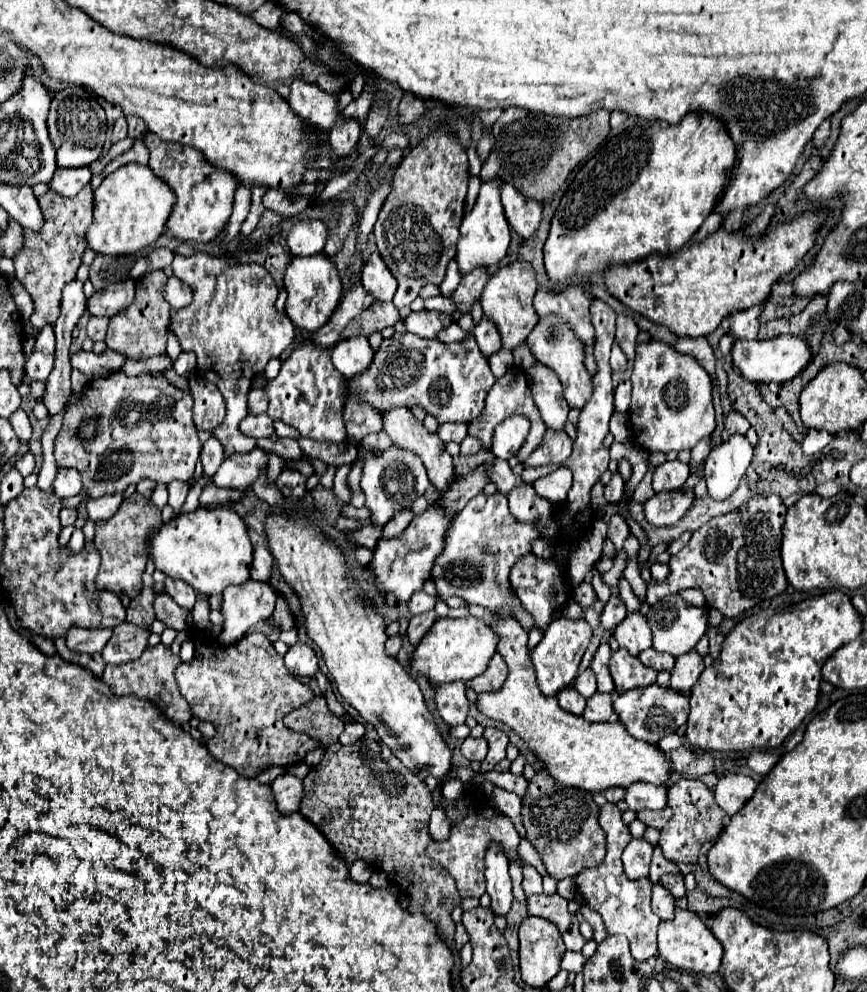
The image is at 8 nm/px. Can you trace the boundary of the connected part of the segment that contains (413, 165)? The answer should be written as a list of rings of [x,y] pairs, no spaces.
[[[443,127],[435,131],[431,137],[427,137],[421,145],[409,151],[409,155],[401,161],[401,165],[395,171],[393,179],[393,191],[387,197],[379,219],[375,223],[375,237],[377,247],[387,263],[393,277],[399,281],[399,289],[393,297],[393,303],[397,309],[409,307],[417,295],[419,289],[427,283],[439,285],[445,277],[445,269],[449,261],[455,257],[455,247],[459,239],[459,223],[463,219],[463,205],[467,197],[467,181],[469,181],[469,163],[463,147],[449,135],[449,129]]]

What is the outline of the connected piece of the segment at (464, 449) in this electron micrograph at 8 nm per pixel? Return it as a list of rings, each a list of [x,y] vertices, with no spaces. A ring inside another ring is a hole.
[[[467,435],[465,441],[461,443],[461,455],[473,455],[473,453],[477,453],[481,447],[483,447],[483,445],[479,443],[479,439]]]

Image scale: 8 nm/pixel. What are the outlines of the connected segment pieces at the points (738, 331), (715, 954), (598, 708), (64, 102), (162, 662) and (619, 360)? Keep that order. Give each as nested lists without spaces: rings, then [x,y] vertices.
[[[763,305],[759,307],[751,307],[739,313],[731,315],[731,335],[735,339],[757,339],[757,331],[759,331],[759,313],[761,313]]]
[[[675,909],[673,921],[661,921],[659,925],[659,955],[677,969],[709,975],[717,973],[723,957],[723,947],[713,937],[713,933],[703,925],[697,913],[687,909]]]
[[[595,693],[587,699],[583,719],[591,723],[605,723],[613,719],[613,699],[609,693]]]
[[[65,87],[53,97],[47,125],[49,137],[57,149],[59,167],[87,167],[99,159],[105,143],[107,119],[103,107],[83,87]]]
[[[157,645],[157,647],[147,647],[143,655],[137,661],[125,663],[125,665],[107,665],[103,671],[103,681],[111,687],[115,695],[137,695],[149,699],[155,707],[159,707],[173,723],[185,725],[191,719],[191,707],[187,699],[179,693],[179,687],[175,683],[175,669],[181,663],[179,655],[173,655],[169,647]]]
[[[617,343],[611,349],[611,367],[613,367],[613,371],[625,371],[627,369],[627,357],[623,355],[623,351]]]

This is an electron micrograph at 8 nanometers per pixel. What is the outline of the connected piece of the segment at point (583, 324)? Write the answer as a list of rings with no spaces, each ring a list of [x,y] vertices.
[[[567,287],[563,291],[547,291],[539,289],[535,295],[535,309],[539,317],[545,317],[549,313],[561,315],[567,319],[569,327],[575,331],[575,335],[585,343],[595,343],[595,331],[589,317],[589,305],[593,301],[593,295],[583,291],[581,287]]]

